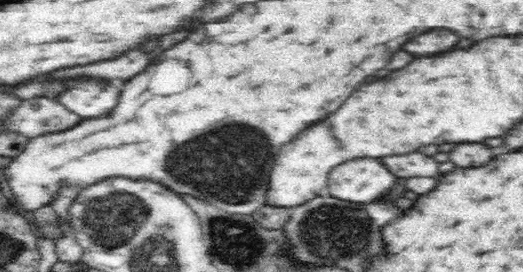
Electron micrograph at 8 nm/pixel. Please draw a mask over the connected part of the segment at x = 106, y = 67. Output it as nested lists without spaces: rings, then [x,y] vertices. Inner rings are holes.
[[[130,50],[124,56],[116,60],[106,60],[106,62],[96,62],[88,66],[76,66],[76,68],[66,68],[58,72],[58,82],[64,82],[74,76],[102,76],[102,78],[120,78],[120,80],[130,80],[134,74],[138,74],[154,54],[146,54],[140,50]]]

